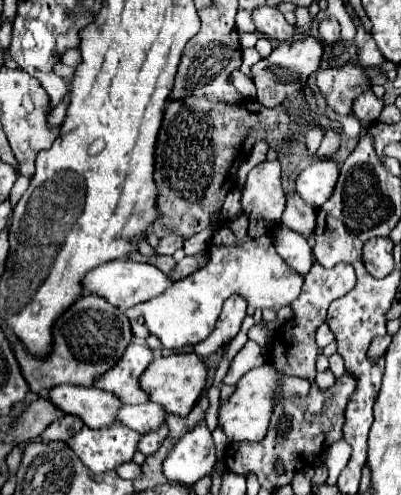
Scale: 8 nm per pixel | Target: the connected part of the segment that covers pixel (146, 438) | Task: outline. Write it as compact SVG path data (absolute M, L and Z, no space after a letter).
M164 425L162 429L156 429L154 433L144 433L142 441L138 443L138 451L142 451L144 455L152 455L158 451L158 447L162 445L162 441L168 437L168 427Z

